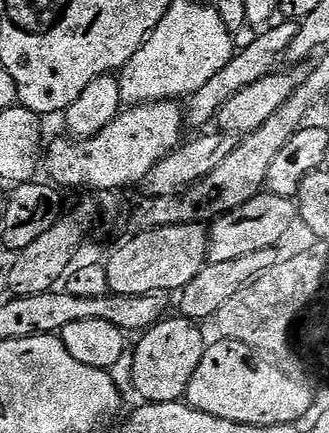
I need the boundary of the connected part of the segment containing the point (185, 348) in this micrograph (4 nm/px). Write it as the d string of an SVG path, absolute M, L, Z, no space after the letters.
M163 318L162 321L155 328L147 328L146 331L141 335L139 340L142 340L138 344L138 349L132 352L134 358L134 390L135 393L140 397L143 401L149 402L151 404L173 404L175 402L181 401L183 397L186 395L186 391L188 390L188 382L192 382L192 374L196 374L196 366L200 366L200 358L206 352L206 345L208 343L207 337L202 337L202 332L197 323L192 320L184 320L181 318Z

